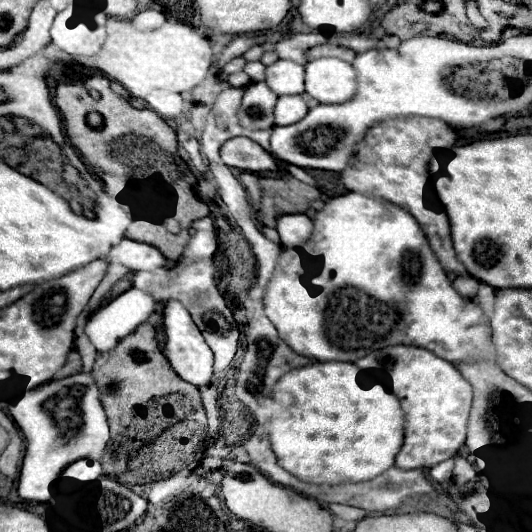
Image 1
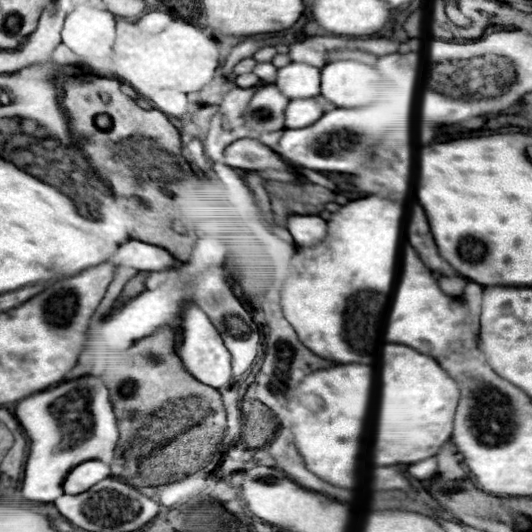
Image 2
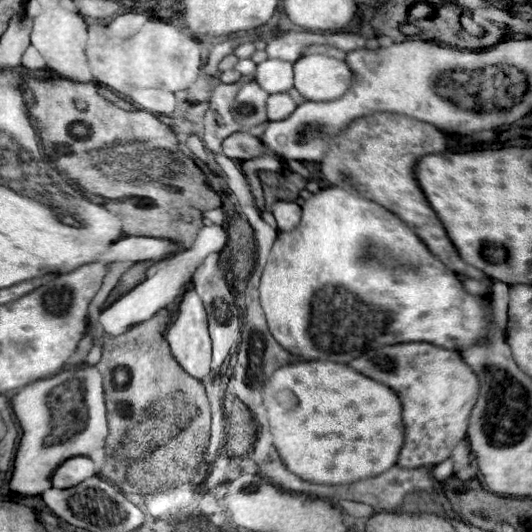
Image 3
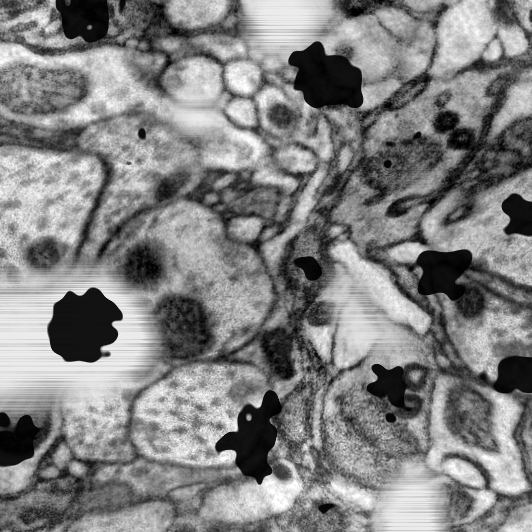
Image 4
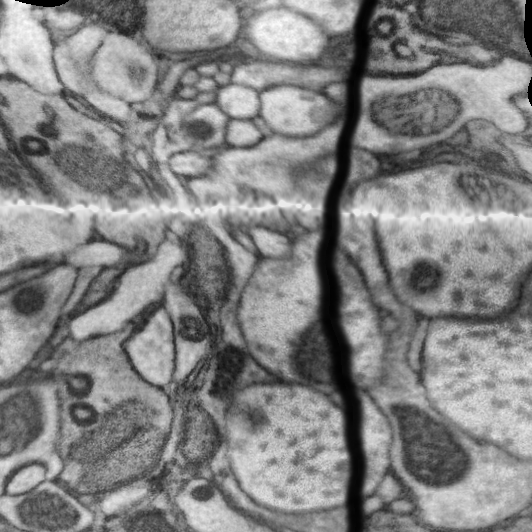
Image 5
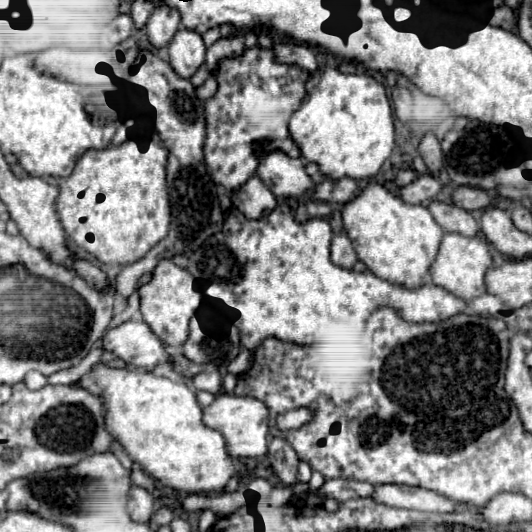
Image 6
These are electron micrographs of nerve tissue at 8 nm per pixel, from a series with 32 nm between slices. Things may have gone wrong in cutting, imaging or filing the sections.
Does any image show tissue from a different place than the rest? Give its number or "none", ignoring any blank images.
6

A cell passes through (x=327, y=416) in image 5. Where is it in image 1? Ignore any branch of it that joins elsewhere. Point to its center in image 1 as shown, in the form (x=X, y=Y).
(x=334, y=424)

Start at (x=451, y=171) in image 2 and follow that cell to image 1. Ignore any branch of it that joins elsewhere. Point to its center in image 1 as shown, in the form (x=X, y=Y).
(x=526, y=226)

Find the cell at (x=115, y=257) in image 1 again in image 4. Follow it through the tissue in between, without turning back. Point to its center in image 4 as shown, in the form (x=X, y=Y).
(x=408, y=251)

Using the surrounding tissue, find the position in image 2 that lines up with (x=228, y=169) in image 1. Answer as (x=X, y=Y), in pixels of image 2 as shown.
(x=234, y=170)

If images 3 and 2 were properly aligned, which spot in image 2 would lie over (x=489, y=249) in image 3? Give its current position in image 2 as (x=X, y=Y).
(x=468, y=245)

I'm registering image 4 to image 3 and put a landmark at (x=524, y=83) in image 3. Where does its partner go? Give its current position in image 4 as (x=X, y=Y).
(x=0, y=82)

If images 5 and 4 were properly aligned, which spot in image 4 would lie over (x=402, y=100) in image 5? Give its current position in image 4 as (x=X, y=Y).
(x=53, y=77)

